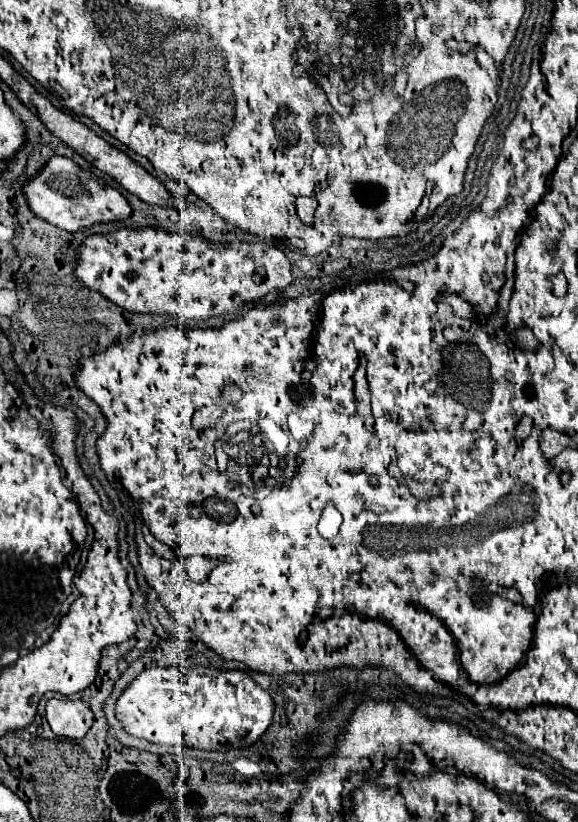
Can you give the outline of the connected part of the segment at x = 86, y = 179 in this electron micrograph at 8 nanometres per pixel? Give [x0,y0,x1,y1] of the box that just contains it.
[25,156,133,232]

